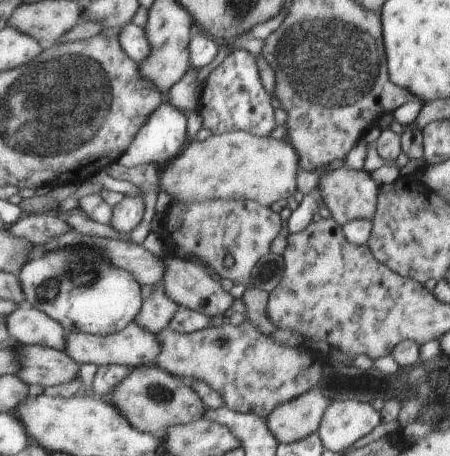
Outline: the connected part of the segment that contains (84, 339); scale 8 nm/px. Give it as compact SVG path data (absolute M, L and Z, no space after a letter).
M131 322L124 330L107 335L84 334L83 332L65 332L66 348L62 350L68 354L76 364L84 362L100 365L126 365L131 369L137 366L154 364L154 358L160 354L160 340L155 332L148 332L146 328Z

